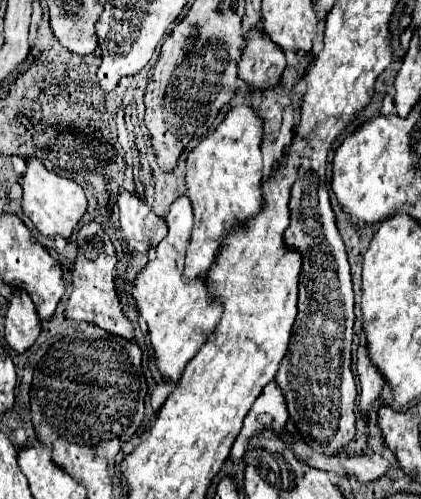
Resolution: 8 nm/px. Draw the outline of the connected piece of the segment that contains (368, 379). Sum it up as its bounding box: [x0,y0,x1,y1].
[357,341,383,413]

